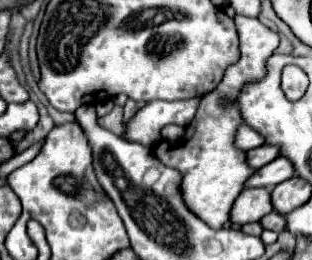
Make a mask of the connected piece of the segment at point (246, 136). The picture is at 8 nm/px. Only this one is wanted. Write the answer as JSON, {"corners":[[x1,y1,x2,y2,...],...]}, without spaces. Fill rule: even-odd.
{"corners":[[246,124,238,130,238,146,244,150,252,150,256,146,262,146,264,142,266,142,264,136]]}

